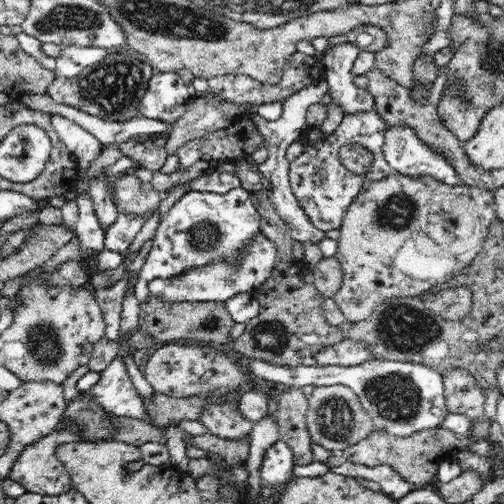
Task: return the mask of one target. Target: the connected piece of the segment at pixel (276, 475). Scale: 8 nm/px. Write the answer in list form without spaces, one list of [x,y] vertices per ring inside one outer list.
[[[276,441],[264,451],[264,460],[260,467],[260,476],[263,484],[277,487],[281,484],[288,486],[296,480],[292,475],[295,466],[294,454],[290,446],[284,441]]]

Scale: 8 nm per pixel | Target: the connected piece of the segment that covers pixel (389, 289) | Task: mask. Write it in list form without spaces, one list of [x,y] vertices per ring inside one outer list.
[[[390,174],[382,180],[368,180],[361,188],[361,194],[358,194],[350,206],[348,206],[347,214],[344,216],[341,225],[341,235],[337,240],[336,260],[340,261],[340,266],[344,274],[341,279],[340,290],[337,290],[333,295],[334,301],[346,316],[346,320],[351,323],[357,323],[368,318],[376,306],[378,306],[384,300],[388,298],[408,298],[408,296],[421,296],[424,292],[428,292],[432,286],[438,286],[438,284],[444,284],[448,280],[456,277],[462,270],[468,266],[474,258],[478,258],[481,253],[481,247],[486,240],[486,236],[489,233],[489,226],[493,220],[497,219],[496,215],[496,203],[494,203],[494,193],[490,189],[483,189],[478,186],[470,185],[448,185],[444,182],[440,182],[439,179],[432,178],[427,175],[417,175],[416,178],[412,178],[407,174]]]

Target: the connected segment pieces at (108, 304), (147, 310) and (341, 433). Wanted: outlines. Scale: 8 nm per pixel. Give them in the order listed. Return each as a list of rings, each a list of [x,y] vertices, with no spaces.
[[[127,270],[124,271],[121,280],[109,288],[104,288],[104,290],[96,290],[88,281],[82,285],[96,298],[98,304],[100,304],[104,323],[106,324],[104,334],[108,341],[117,342],[118,338],[120,338],[120,312],[122,311],[122,302],[124,294],[127,291],[127,285]]]
[[[147,294],[143,302],[140,302],[139,326],[146,333],[151,333],[158,342],[175,342],[180,338],[193,338],[202,342],[224,344],[229,341],[230,329],[234,326],[234,319],[226,308],[225,302],[177,302],[169,303],[165,300],[152,297]]]
[[[343,383],[332,386],[317,386],[310,396],[307,427],[314,443],[335,453],[360,442],[375,430],[372,417],[362,406],[358,395]]]

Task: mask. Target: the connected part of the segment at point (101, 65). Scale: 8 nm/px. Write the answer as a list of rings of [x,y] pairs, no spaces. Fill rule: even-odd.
[[[108,53],[73,78],[58,76],[47,87],[47,95],[58,104],[66,104],[106,122],[125,122],[141,116],[138,108],[154,72],[154,68],[138,55]]]

